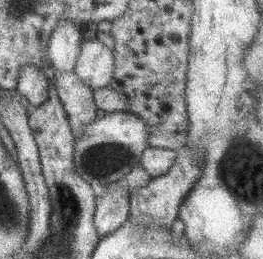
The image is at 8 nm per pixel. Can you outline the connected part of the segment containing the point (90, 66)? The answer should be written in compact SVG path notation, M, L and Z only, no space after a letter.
M97 37L83 40L74 73L81 82L92 90L110 85L115 72L114 51L105 46Z

